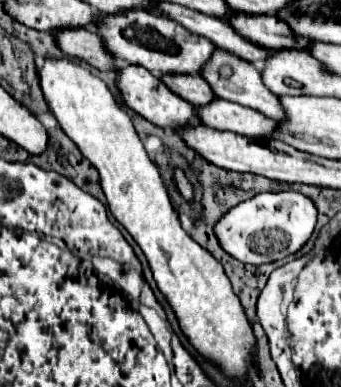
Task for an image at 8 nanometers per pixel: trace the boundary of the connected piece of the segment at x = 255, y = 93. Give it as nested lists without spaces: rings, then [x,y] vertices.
[[[219,48],[219,56],[215,56],[215,60],[211,60],[211,68],[207,68],[207,72],[203,72],[203,78],[211,84],[213,92],[229,102],[237,102],[237,104],[247,104],[249,108],[259,108],[259,112],[263,112],[265,116],[271,116],[273,120],[285,120],[285,110],[279,102],[279,96],[275,96],[271,90],[267,90],[267,86],[261,80],[261,74],[257,72],[257,68],[251,62],[245,62],[243,58],[235,58],[235,54],[221,50]]]

